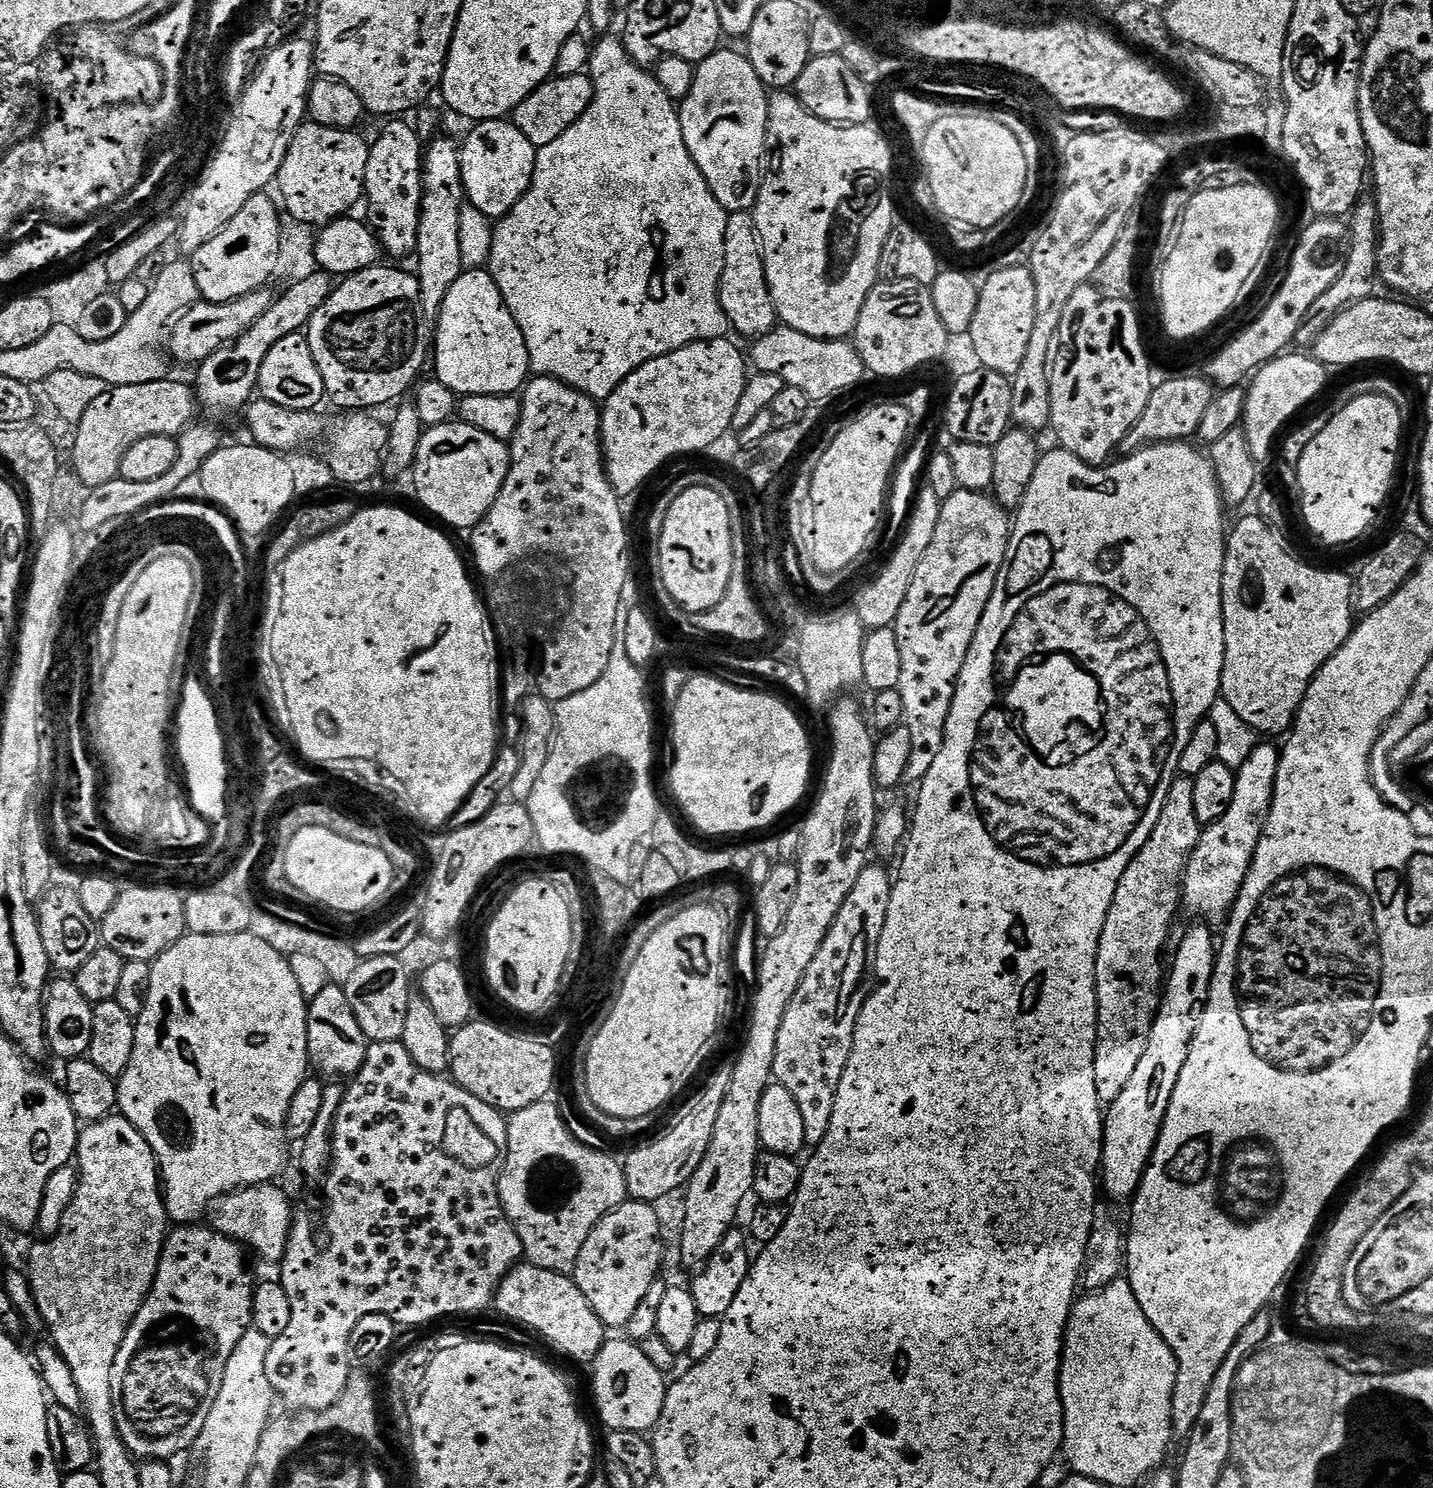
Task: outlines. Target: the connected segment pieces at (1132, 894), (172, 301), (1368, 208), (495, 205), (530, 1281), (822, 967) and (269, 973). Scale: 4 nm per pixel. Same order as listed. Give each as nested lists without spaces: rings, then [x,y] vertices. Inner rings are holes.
[[[1177,775],[1172,785],[1167,785],[1164,793],[1162,814],[1142,850],[1126,866],[1122,882],[1114,894],[1114,902],[1106,914],[1106,922],[1100,935],[1100,949],[1096,959],[1096,1005],[1098,1006],[1098,1026],[1096,1027],[1096,1057],[1094,1058],[1094,1082],[1098,1082],[1098,1098],[1101,1105],[1112,1104],[1126,1082],[1134,1075],[1142,1054],[1146,1054],[1146,1042],[1150,1042],[1150,1030],[1160,1008],[1162,989],[1166,983],[1166,956],[1164,947],[1176,920],[1176,911],[1181,911],[1184,894],[1184,875],[1188,860],[1198,846],[1202,826],[1198,814],[1194,814],[1194,779]]]
[[[172,260],[156,276],[148,297],[128,313],[128,321],[114,338],[102,342],[90,342],[82,338],[78,328],[56,324],[27,351],[44,359],[44,369],[40,380],[46,381],[55,371],[74,370],[78,374],[100,378],[109,388],[118,386],[138,386],[142,382],[158,382],[169,379],[170,372],[164,365],[166,345],[172,330],[194,305],[201,303],[198,281],[194,278],[191,263],[185,260]]]
[[[1362,198],[1356,203],[1346,220],[1350,234],[1350,254],[1346,258],[1346,266],[1342,266],[1342,274],[1338,274],[1336,281],[1314,301],[1314,306],[1306,314],[1302,326],[1298,326],[1298,334],[1294,341],[1297,349],[1304,350],[1307,346],[1315,345],[1316,340],[1330,326],[1330,322],[1344,308],[1356,304],[1360,300],[1373,299],[1378,284],[1380,270],[1380,215],[1376,209],[1376,201],[1372,198]]]
[[[507,119],[482,120],[473,128],[476,129],[460,144],[464,195],[471,207],[482,210],[490,218],[499,218],[510,214],[526,194],[534,178],[537,148]]]
[[[521,1262],[508,1271],[507,1278],[496,1291],[494,1308],[506,1319],[540,1332],[542,1339],[549,1340],[558,1351],[565,1352],[572,1360],[595,1361],[606,1339],[603,1322],[598,1314],[594,1314],[590,1302],[586,1302],[586,1294],[578,1290],[571,1275],[542,1270],[527,1262]]]
[[[875,862],[869,863],[862,870],[862,874],[858,874],[854,890],[850,890],[846,902],[842,902],[842,910],[838,910],[818,954],[814,954],[814,962],[810,962],[810,970],[806,970],[790,1006],[784,1011],[782,1026],[778,1030],[774,1076],[782,1086],[786,1086],[786,1090],[790,1090],[790,1094],[794,1094],[794,1102],[798,1102],[798,1110],[802,1110],[808,1146],[823,1142],[826,1130],[830,1130],[830,1118],[834,1114],[838,1086],[842,1082],[842,1074],[850,1062],[854,1046],[854,1030],[868,1000],[868,993],[874,988],[876,951],[880,931],[882,926],[886,926],[893,883],[893,873],[888,873],[882,865]]]
[[[243,932],[242,934],[230,934],[229,936],[193,936],[185,934],[178,943],[170,946],[160,955],[157,960],[151,961],[152,978],[150,980],[150,990],[146,998],[146,1006],[142,1010],[140,1016],[135,1017],[136,1033],[134,1034],[134,1054],[130,1056],[130,1066],[126,1066],[126,1070],[118,1077],[118,1087],[120,1090],[120,1099],[118,1101],[119,1115],[124,1116],[133,1124],[142,1134],[142,1138],[146,1138],[146,1142],[152,1147],[152,1153],[156,1155],[158,1167],[162,1177],[162,1195],[164,1198],[164,1208],[168,1211],[168,1219],[176,1226],[192,1226],[200,1220],[221,1198],[230,1192],[239,1192],[241,1188],[255,1188],[258,1184],[271,1184],[277,1178],[276,1175],[283,1170],[288,1164],[288,1143],[290,1137],[288,1135],[288,1111],[294,1102],[294,1094],[298,1094],[298,1090],[302,1086],[304,1080],[309,1079],[310,1061],[308,1059],[308,1001],[305,1000],[302,990],[298,990],[298,978],[294,978],[294,970],[291,963],[282,954],[278,954],[278,950],[274,950],[274,946],[270,946],[266,942],[262,942],[262,938],[258,938],[252,932]]]

